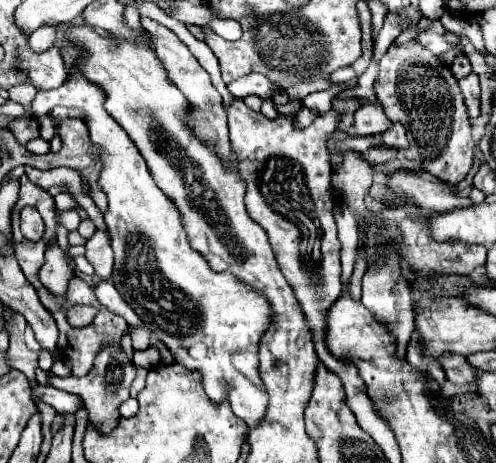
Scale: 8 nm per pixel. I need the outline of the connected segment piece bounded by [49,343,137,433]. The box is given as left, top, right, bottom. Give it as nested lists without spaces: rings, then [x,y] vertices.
[[[103,343],[103,347],[99,349],[99,355],[95,357],[93,369],[85,375],[85,377],[55,377],[49,373],[51,377],[51,385],[69,393],[77,393],[83,403],[85,409],[89,413],[89,421],[95,423],[103,433],[109,433],[115,429],[115,423],[119,421],[119,411],[117,407],[129,399],[129,387],[135,379],[137,369],[131,365],[131,357],[125,353],[121,343]]]

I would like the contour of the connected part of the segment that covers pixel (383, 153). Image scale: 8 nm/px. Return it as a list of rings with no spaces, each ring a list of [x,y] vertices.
[[[383,145],[379,148],[371,148],[366,152],[362,152],[362,157],[371,163],[380,164],[396,158],[397,153],[398,150]]]

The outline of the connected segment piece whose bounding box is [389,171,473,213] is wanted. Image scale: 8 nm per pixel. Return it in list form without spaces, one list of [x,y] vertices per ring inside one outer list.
[[[397,171],[393,173],[389,187],[401,189],[409,199],[413,199],[419,207],[425,211],[451,211],[455,207],[471,207],[473,201],[463,195],[453,191],[447,183],[435,179],[433,175],[427,173],[411,173],[411,171]]]

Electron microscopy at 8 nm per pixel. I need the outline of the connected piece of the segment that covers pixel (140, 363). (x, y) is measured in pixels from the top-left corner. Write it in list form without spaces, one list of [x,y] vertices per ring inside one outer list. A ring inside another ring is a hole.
[[[149,347],[147,351],[139,351],[139,353],[133,355],[133,363],[137,367],[145,367],[145,369],[159,365],[159,361],[161,361],[161,353],[159,353],[157,347]]]

